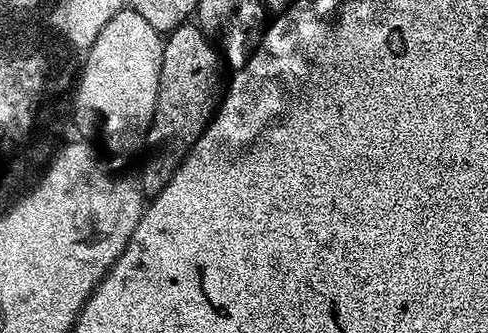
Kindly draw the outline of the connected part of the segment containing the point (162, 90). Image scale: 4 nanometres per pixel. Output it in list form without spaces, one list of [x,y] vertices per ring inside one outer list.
[[[194,22],[182,23],[180,27],[174,27],[163,40],[163,56],[161,57],[161,77],[157,89],[157,105],[153,109],[153,121],[147,130],[145,140],[145,152],[143,168],[137,171],[139,185],[143,189],[144,196],[154,197],[169,185],[173,173],[181,165],[181,161],[193,149],[195,142],[201,137],[201,133],[211,124],[215,116],[215,110],[219,108],[219,102],[223,100],[225,90],[225,75],[223,79],[224,60],[220,56],[218,47],[211,42],[202,28]]]

